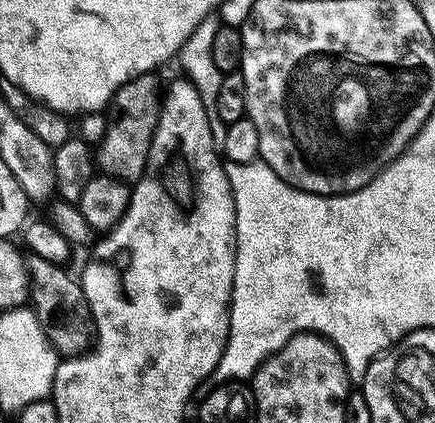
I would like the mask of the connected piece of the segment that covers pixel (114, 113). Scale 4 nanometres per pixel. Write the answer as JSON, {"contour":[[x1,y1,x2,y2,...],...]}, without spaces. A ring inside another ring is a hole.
{"contour":[[153,73,140,75,113,94,113,101,107,108,105,135,96,144,97,149,95,147,95,163,100,174,129,185,144,173,163,98,163,83,157,77]]}

